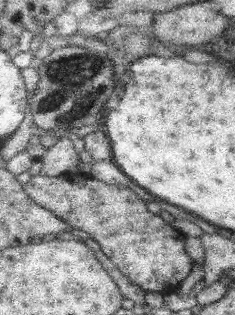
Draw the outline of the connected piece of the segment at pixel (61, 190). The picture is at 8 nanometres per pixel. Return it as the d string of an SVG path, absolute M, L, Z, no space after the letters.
M39 174L30 178L23 188L38 205L100 242L103 254L122 274L126 274L133 285L145 292L163 294L164 290L178 286L190 274L192 258L186 252L184 240L180 240L186 235L174 230L166 215L152 214L146 206L146 196L137 188L112 186L94 178L77 179L71 174L60 177Z

